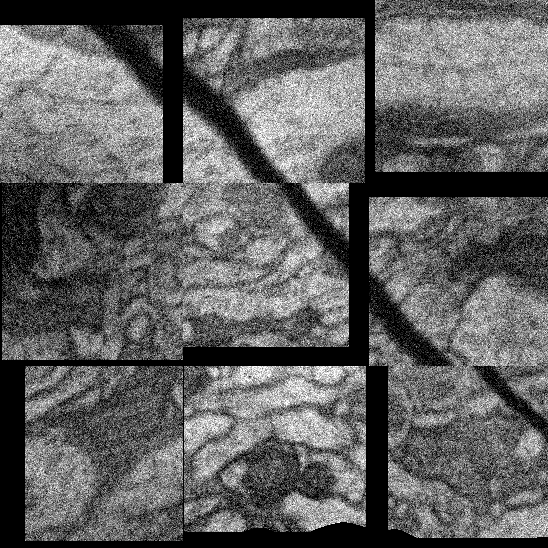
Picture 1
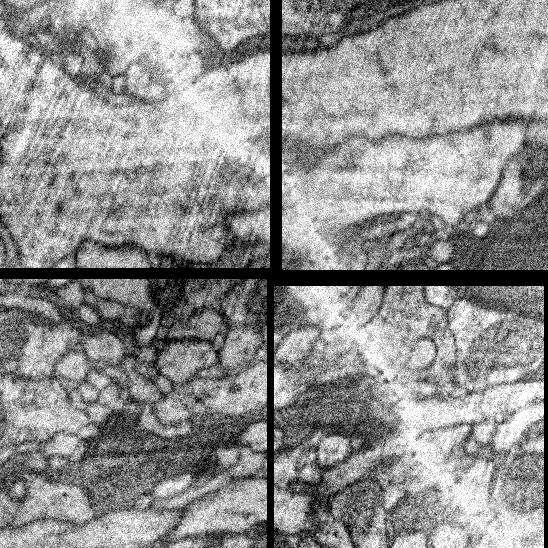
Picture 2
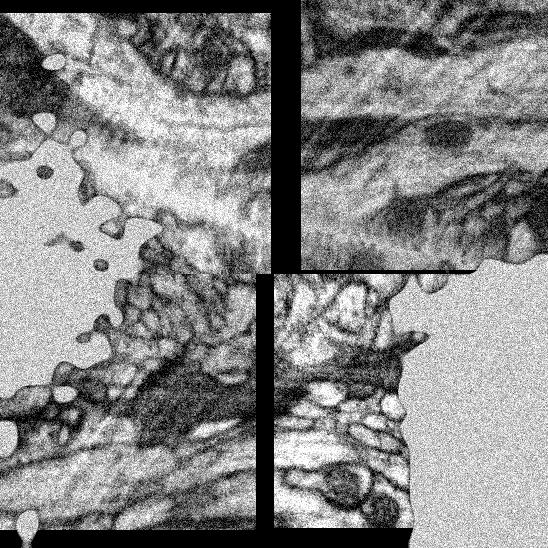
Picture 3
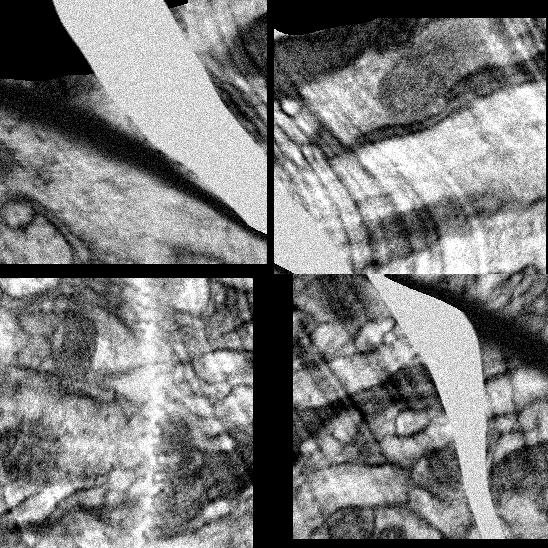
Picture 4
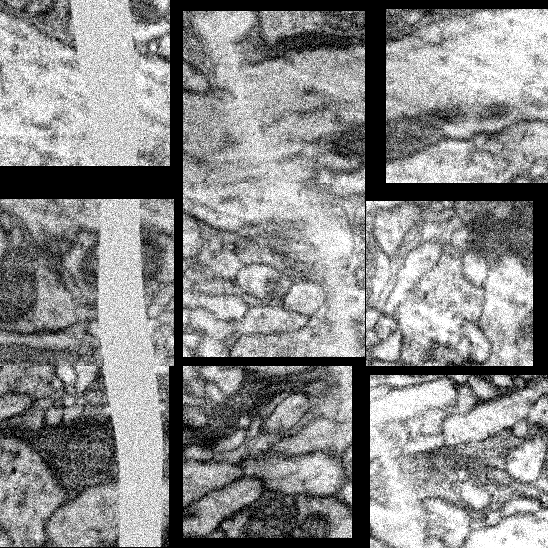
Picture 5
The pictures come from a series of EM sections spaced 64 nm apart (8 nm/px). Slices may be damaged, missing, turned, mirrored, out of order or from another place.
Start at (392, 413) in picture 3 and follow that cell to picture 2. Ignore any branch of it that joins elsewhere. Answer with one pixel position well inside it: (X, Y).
(336, 449)

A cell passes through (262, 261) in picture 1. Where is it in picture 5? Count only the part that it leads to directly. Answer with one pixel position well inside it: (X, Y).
(304, 299)

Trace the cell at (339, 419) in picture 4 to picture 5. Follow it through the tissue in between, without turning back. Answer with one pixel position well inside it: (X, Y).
(289, 413)

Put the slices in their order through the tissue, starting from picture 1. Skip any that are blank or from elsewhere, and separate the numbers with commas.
1, 5, 4, 2, 3

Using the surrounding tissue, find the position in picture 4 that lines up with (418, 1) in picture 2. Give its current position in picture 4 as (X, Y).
(501, 84)

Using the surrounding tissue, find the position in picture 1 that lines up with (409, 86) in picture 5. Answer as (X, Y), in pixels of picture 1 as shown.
(356, 113)

